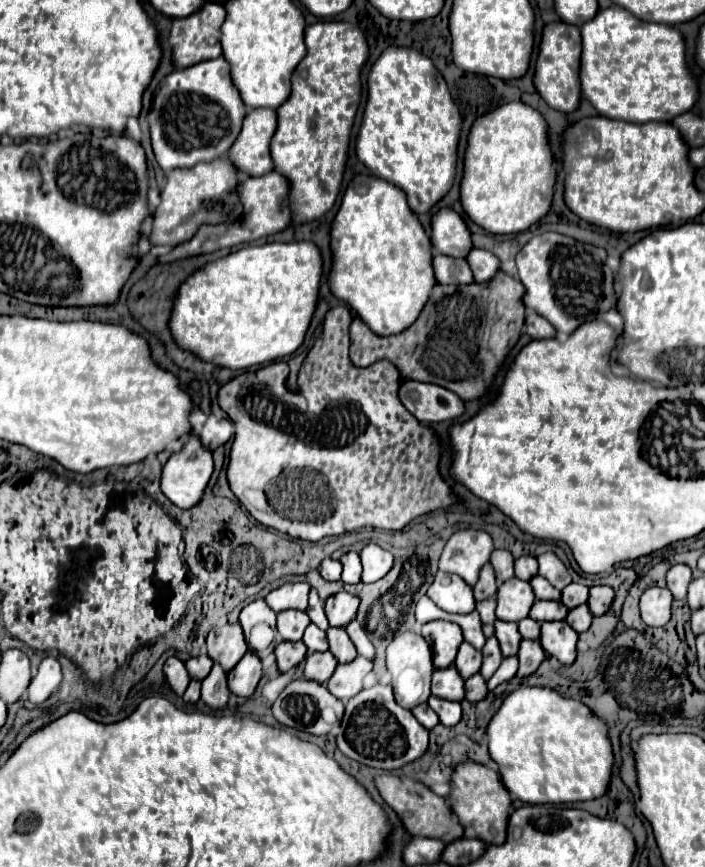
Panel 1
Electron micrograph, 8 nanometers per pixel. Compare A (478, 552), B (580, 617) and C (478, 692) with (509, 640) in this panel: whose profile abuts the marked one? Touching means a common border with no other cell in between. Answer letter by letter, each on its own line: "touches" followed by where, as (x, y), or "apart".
A: apart
B: apart
C: apart

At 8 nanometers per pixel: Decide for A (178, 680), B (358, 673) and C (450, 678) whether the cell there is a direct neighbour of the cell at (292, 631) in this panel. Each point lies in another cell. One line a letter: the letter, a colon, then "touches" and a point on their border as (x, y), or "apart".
A: apart
B: apart
C: apart

